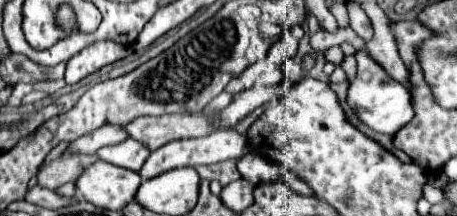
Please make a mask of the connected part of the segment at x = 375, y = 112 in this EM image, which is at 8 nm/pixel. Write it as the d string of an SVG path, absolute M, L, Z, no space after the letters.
M357 53L357 77L355 81L349 85L349 105L357 111L359 119L369 125L371 129L379 131L379 133L387 133L387 135L395 135L405 123L409 123L413 119L413 105L411 105L411 93L397 83L395 79L391 79L387 75L387 71L375 63L369 55L365 53Z

